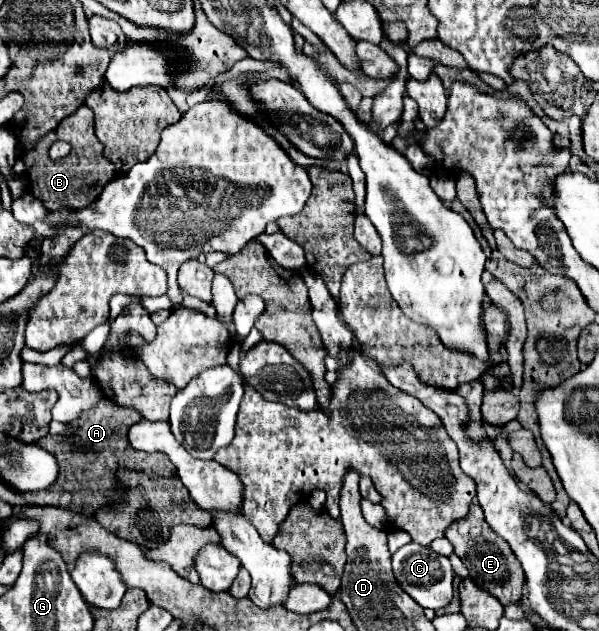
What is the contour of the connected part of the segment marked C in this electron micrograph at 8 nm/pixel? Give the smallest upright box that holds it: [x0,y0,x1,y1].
[391,542,455,610]

